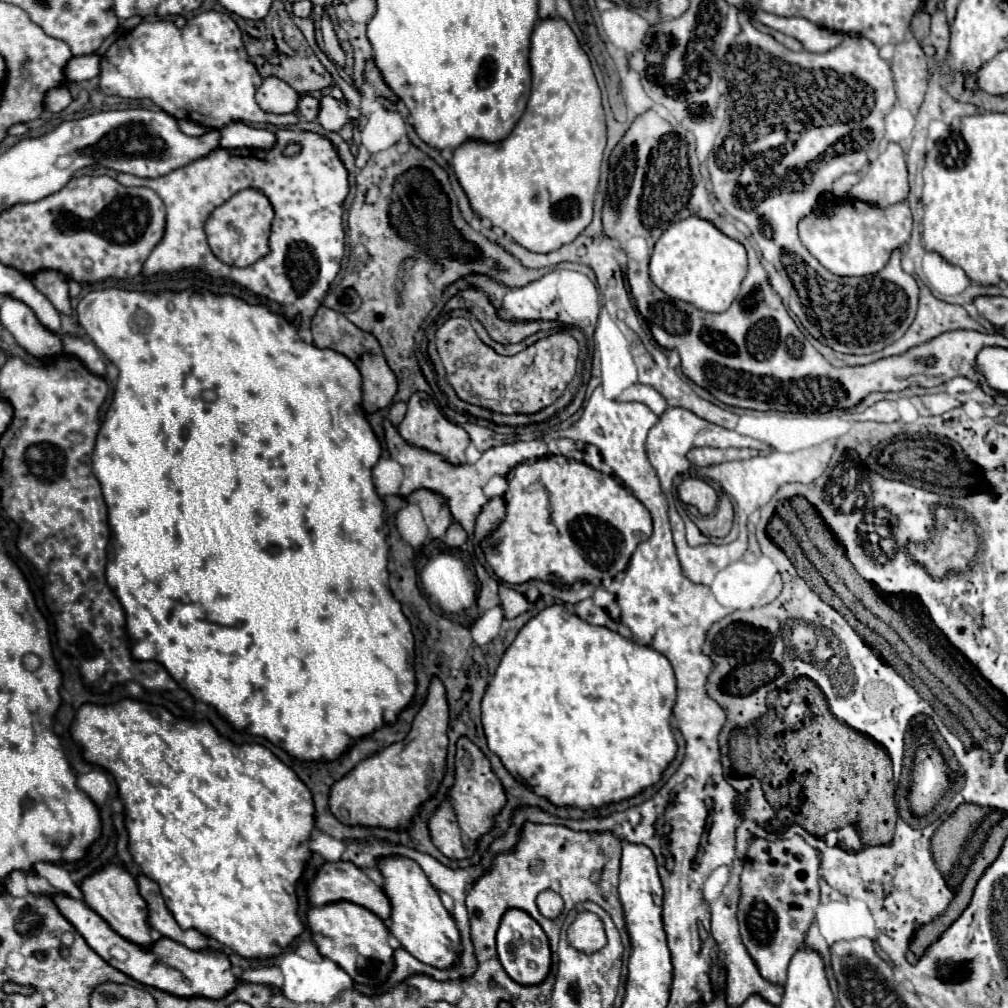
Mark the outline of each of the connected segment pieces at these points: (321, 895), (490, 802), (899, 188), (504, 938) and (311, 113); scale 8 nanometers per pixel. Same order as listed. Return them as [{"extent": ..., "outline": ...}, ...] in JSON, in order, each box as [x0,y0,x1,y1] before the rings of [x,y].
[{"extent":[307,862,391,918],"outline":[[[325,862],[313,876],[313,880],[307,886],[307,898],[311,904],[315,906],[323,906],[323,904],[331,904],[331,902],[339,902],[339,900],[349,900],[355,902],[359,906],[369,908],[371,912],[375,912],[379,918],[389,918],[391,906],[389,906],[389,898],[385,896],[385,892],[381,890],[381,886],[373,884],[353,862]]]},{"extent":[449,736,505,854],"outline":[[[465,736],[457,740],[457,752],[455,752],[455,784],[449,790],[451,798],[451,808],[455,812],[455,820],[461,828],[463,842],[467,844],[467,852],[473,854],[475,850],[475,840],[489,832],[493,826],[493,818],[497,810],[503,808],[505,804],[505,792],[499,782],[499,778],[493,774],[489,760],[483,756],[483,752]]]},{"extent":[849,142,909,208],"outline":[[[889,142],[887,150],[875,162],[871,162],[869,170],[863,174],[863,180],[855,184],[849,194],[881,208],[905,202],[909,194],[909,180],[907,162],[899,144]]]},{"extent":[497,908,551,986],"outline":[[[509,908],[499,922],[497,954],[505,972],[519,984],[527,984],[527,986],[539,984],[545,980],[551,968],[551,950],[543,928],[525,910],[519,908]]]},{"extent":[299,96,319,122],"outline":[[[303,96],[299,100],[299,112],[309,120],[309,122],[315,122],[317,120],[317,114],[319,114],[319,100],[313,98],[313,96]]]}]

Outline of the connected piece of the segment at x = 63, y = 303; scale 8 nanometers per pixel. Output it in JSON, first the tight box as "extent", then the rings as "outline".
{"extent":[31,272,71,314],"outline":[[[39,272],[37,276],[31,278],[35,288],[49,298],[49,302],[63,314],[71,312],[69,306],[69,294],[67,294],[67,278],[61,276],[59,272]]]}

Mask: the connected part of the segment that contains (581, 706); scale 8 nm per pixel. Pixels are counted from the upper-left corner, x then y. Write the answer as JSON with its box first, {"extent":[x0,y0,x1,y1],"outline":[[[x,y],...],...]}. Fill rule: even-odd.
{"extent":[481,604,677,810],"outline":[[[553,604],[545,610],[541,610],[539,614],[535,614],[517,632],[513,644],[505,650],[505,654],[491,678],[491,684],[487,686],[487,690],[483,694],[481,708],[483,708],[483,728],[485,728],[489,748],[501,758],[505,768],[515,778],[521,778],[535,794],[549,798],[555,806],[577,806],[583,810],[593,810],[603,804],[619,802],[627,796],[635,796],[637,792],[641,792],[643,788],[651,786],[653,782],[657,782],[661,778],[663,770],[671,764],[671,760],[675,758],[675,752],[677,752],[677,744],[675,744],[675,738],[673,738],[673,732],[669,726],[673,704],[675,704],[675,674],[673,674],[669,660],[661,652],[657,652],[649,646],[637,644],[633,640],[627,640],[621,634],[617,634],[605,626],[587,624],[577,614],[569,612],[563,604]]]}

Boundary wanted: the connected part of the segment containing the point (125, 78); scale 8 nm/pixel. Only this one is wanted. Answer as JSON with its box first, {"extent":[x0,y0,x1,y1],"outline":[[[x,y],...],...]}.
{"extent":[101,12,297,128],"outline":[[[201,12],[193,16],[181,30],[169,20],[157,22],[141,22],[131,32],[119,36],[111,50],[101,58],[101,90],[105,94],[123,96],[123,98],[149,98],[161,110],[171,114],[177,120],[193,120],[209,128],[223,128],[225,122],[241,120],[241,122],[271,122],[275,126],[293,126],[297,124],[295,114],[279,116],[269,114],[259,108],[255,102],[255,90],[263,82],[257,68],[251,64],[247,50],[241,40],[239,26],[223,12]]]}

